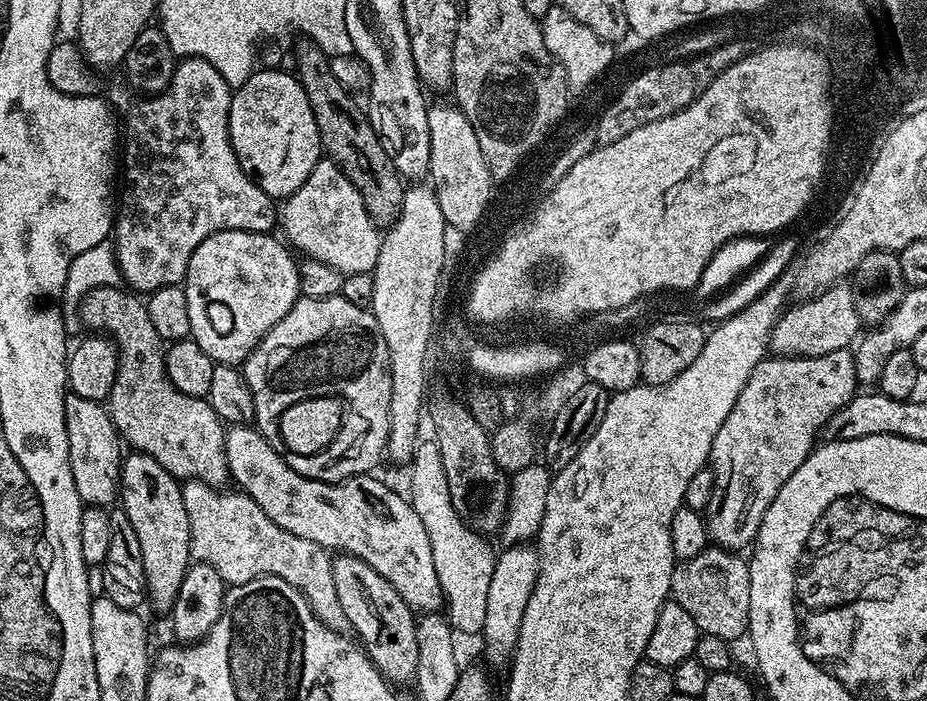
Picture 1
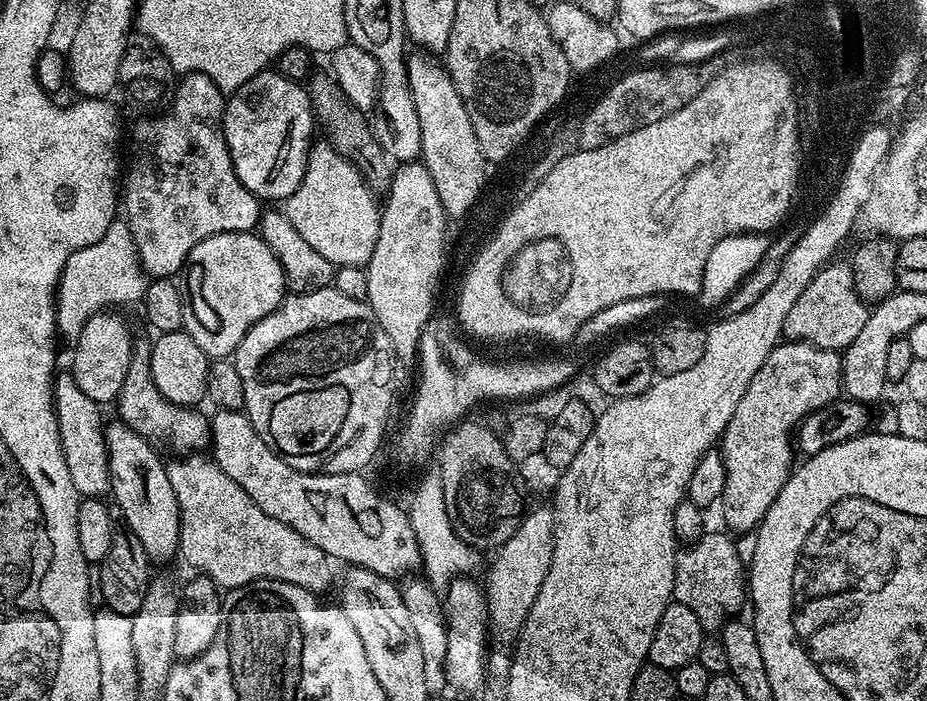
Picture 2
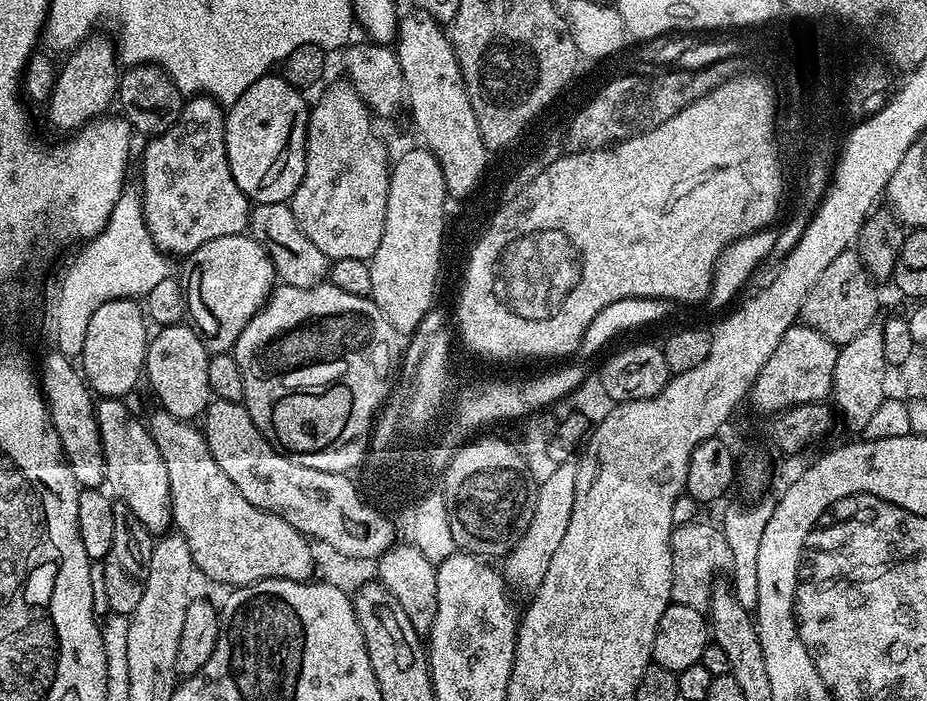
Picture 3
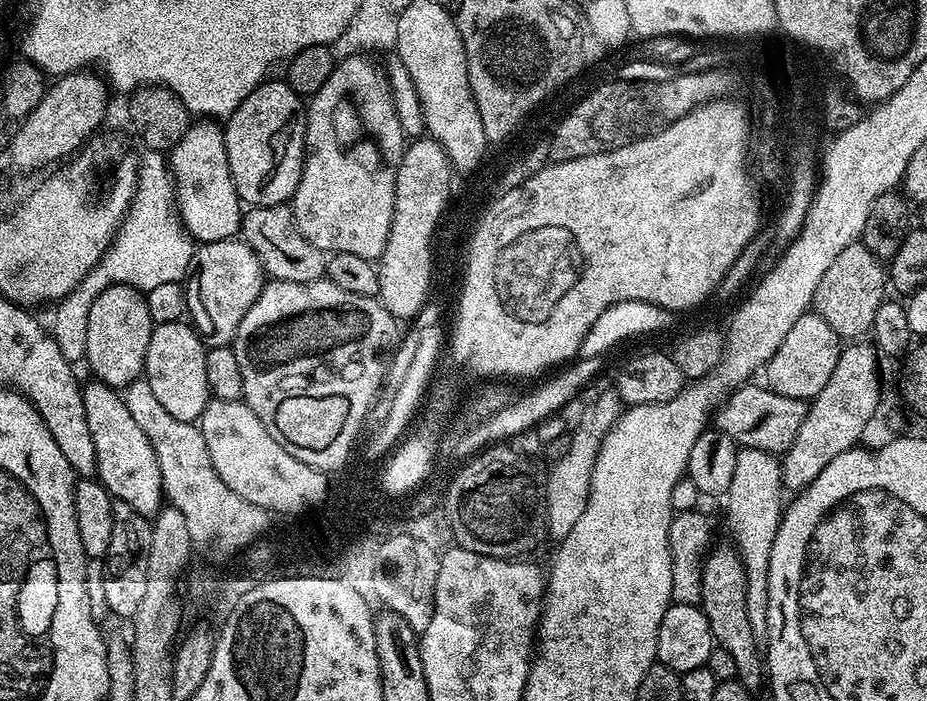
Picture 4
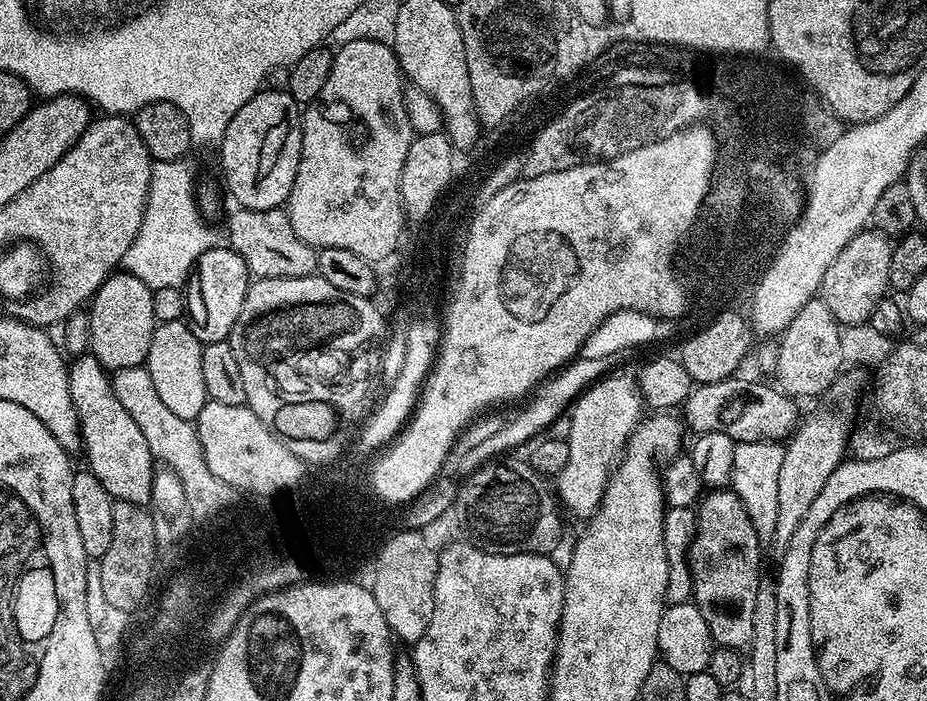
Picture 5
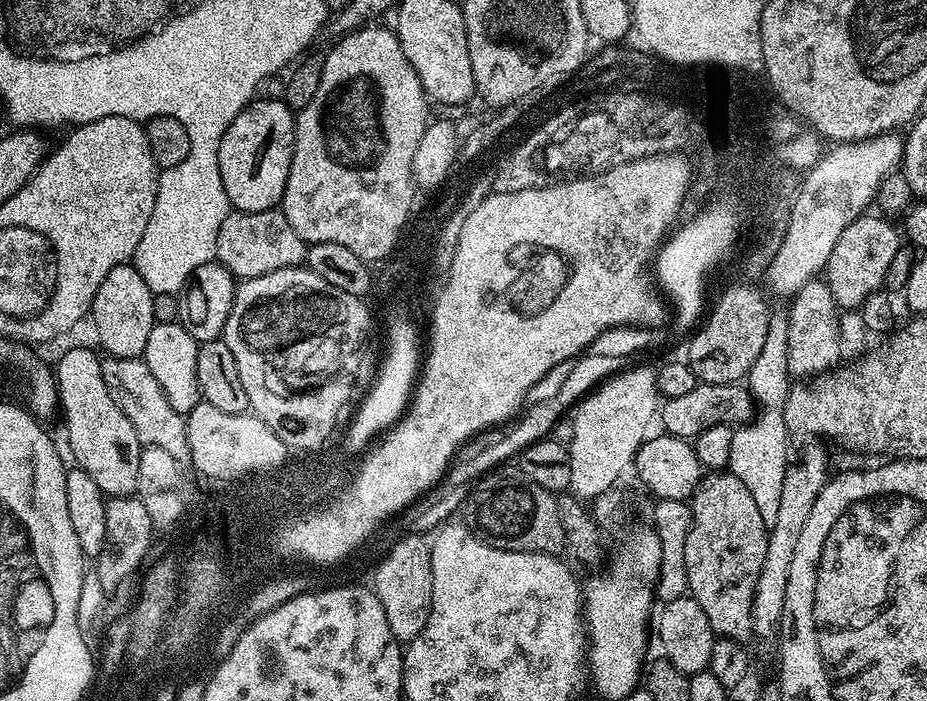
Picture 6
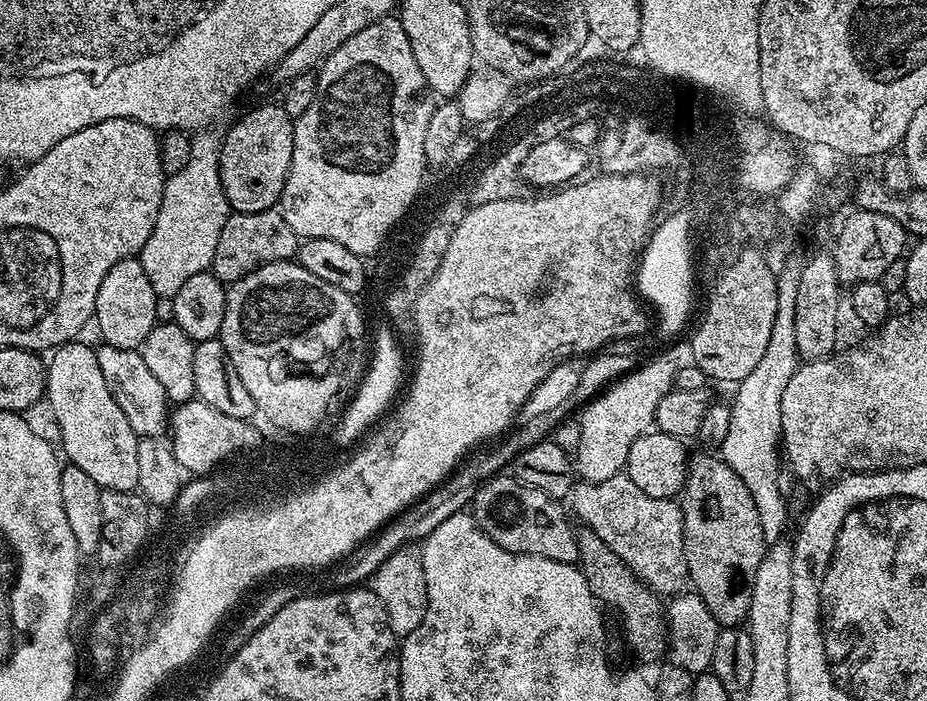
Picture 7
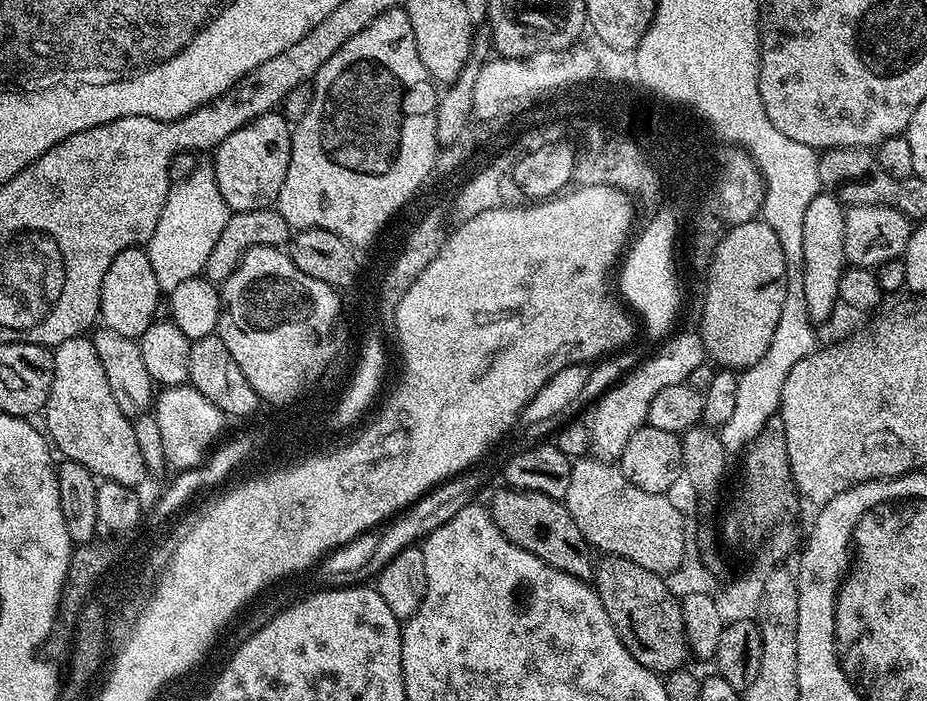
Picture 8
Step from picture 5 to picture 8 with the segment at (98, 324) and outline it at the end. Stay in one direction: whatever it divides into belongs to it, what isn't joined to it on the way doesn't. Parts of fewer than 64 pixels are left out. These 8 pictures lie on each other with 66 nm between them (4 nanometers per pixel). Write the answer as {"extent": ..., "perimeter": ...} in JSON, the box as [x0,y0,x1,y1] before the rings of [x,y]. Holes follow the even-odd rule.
{"extent":[99,247,162,338],"perimeter":[[[143,247],[122,250],[122,254],[118,254],[114,262],[110,262],[106,278],[102,278],[99,319],[103,327],[122,336],[139,338],[156,319],[156,307],[160,303],[162,291],[147,251]]]}

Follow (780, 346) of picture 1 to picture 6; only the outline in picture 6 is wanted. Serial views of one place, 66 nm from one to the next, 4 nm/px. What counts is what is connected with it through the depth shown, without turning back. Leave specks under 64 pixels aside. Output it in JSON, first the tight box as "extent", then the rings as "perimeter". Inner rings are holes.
{"extent":[826,214,902,310],"perimeter":[[[865,214],[859,216],[846,230],[842,230],[842,238],[834,242],[834,254],[830,254],[830,262],[826,269],[826,279],[830,286],[830,294],[834,296],[837,308],[856,310],[870,298],[870,294],[881,291],[885,287],[886,270],[890,270],[890,262],[894,254],[902,247],[902,236],[891,219],[883,215]]]}

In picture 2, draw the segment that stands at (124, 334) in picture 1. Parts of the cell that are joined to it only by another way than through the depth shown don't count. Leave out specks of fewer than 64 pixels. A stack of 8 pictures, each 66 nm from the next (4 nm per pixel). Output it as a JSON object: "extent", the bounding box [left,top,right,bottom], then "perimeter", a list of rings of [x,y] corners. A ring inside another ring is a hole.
{"extent":[118,339,210,454],"perimeter":[[[137,339],[134,344],[130,370],[126,376],[126,382],[120,391],[118,401],[119,419],[126,426],[133,428],[138,434],[142,434],[149,442],[164,440],[168,436],[168,444],[177,448],[177,453],[188,454],[193,450],[204,450],[210,444],[210,420],[207,415],[196,412],[195,407],[182,404],[172,404],[158,390],[154,384],[154,374],[150,368],[151,343],[146,339]]]}

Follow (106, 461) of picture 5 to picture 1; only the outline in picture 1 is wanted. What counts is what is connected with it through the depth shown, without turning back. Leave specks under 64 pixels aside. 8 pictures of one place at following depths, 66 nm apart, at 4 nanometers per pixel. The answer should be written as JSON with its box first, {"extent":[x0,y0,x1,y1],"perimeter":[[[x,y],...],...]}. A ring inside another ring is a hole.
{"extent":[120,451,192,614],"perimeter":[[[129,451],[120,465],[120,494],[126,518],[130,518],[130,526],[134,526],[134,534],[138,534],[138,543],[142,546],[142,566],[144,567],[144,586],[146,600],[164,614],[171,613],[174,602],[178,598],[178,590],[182,587],[182,578],[186,578],[186,570],[192,560],[190,550],[190,518],[186,514],[186,502],[182,502],[182,484],[176,477],[166,471],[152,456],[145,452]]]}

